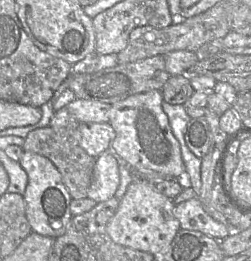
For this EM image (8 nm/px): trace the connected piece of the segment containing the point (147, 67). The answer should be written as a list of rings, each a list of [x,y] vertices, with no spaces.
[[[158,55],[135,62],[116,64],[113,67],[90,73],[70,72],[68,88],[74,92],[77,99],[93,100],[112,105],[135,94],[150,90],[161,91],[169,77],[164,55]]]

